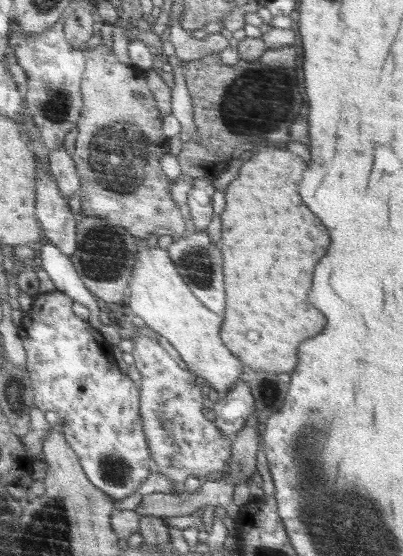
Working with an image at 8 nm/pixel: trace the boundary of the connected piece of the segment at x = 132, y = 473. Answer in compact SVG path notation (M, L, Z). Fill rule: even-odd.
M64 293L38 294L33 297L30 312L24 313L18 336L26 353L25 369L31 377L34 406L41 412L56 411L64 421L60 427L70 447L80 456L81 466L88 478L114 501L136 493L148 477L150 456L142 435L138 415L138 389L120 371L112 347L99 331L72 312L73 300Z

